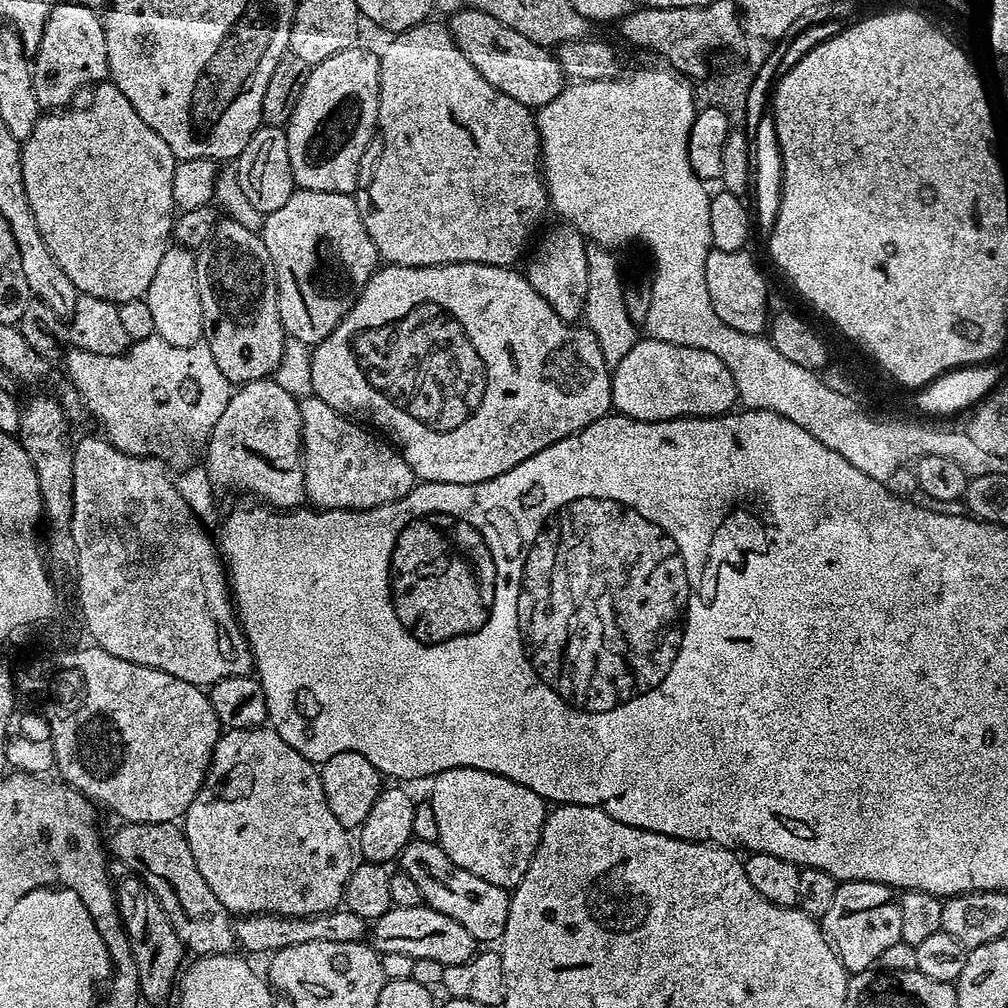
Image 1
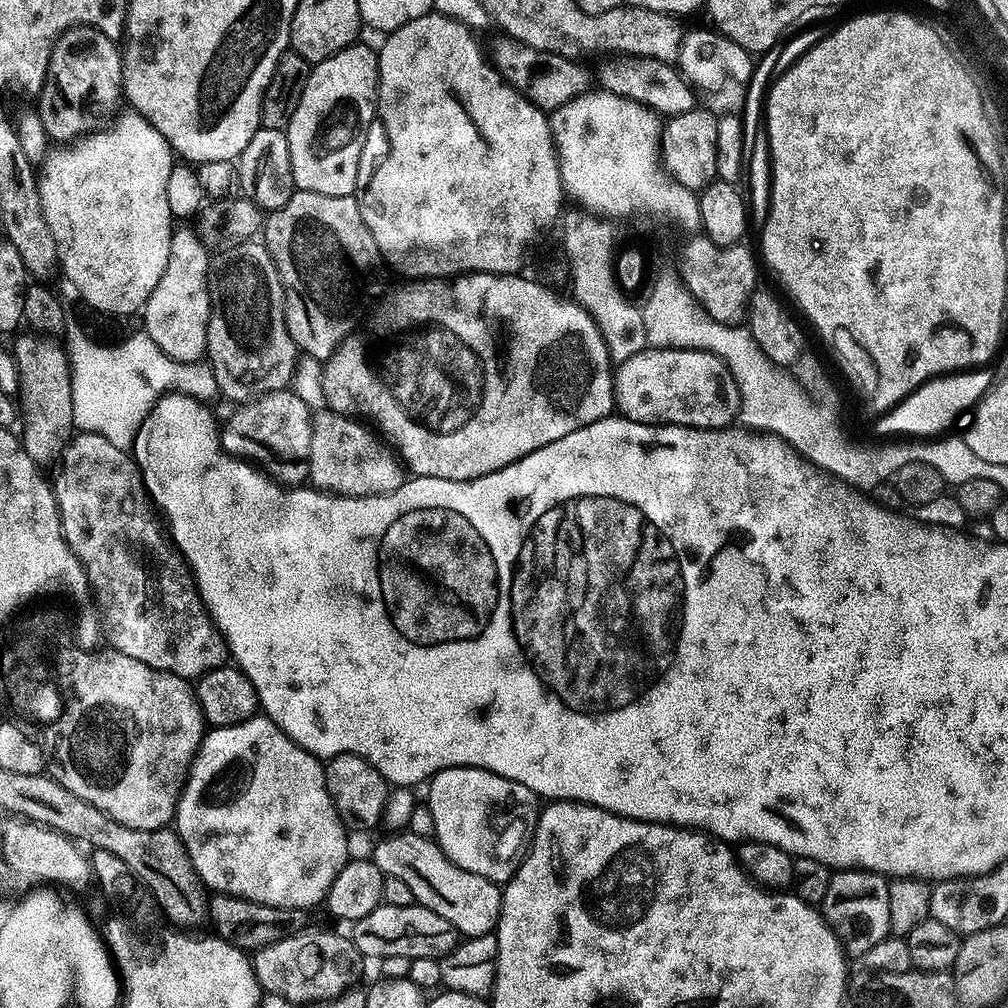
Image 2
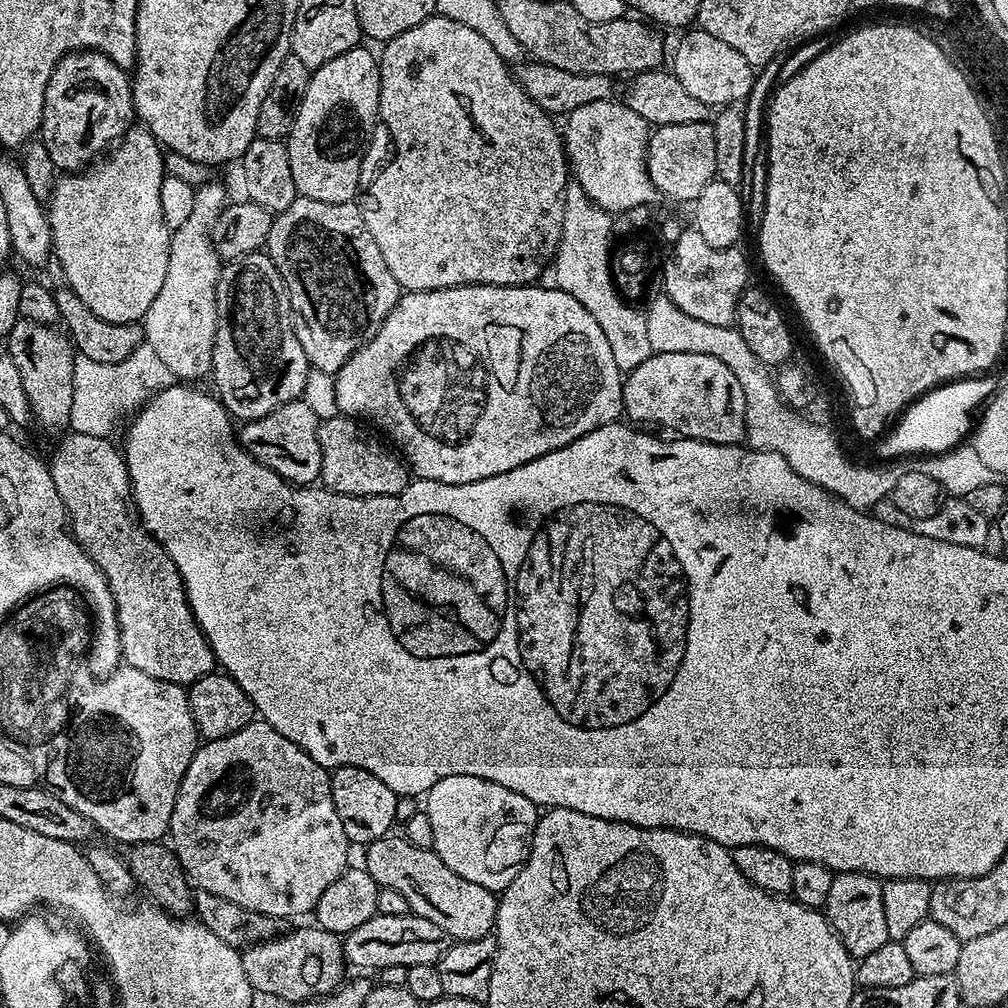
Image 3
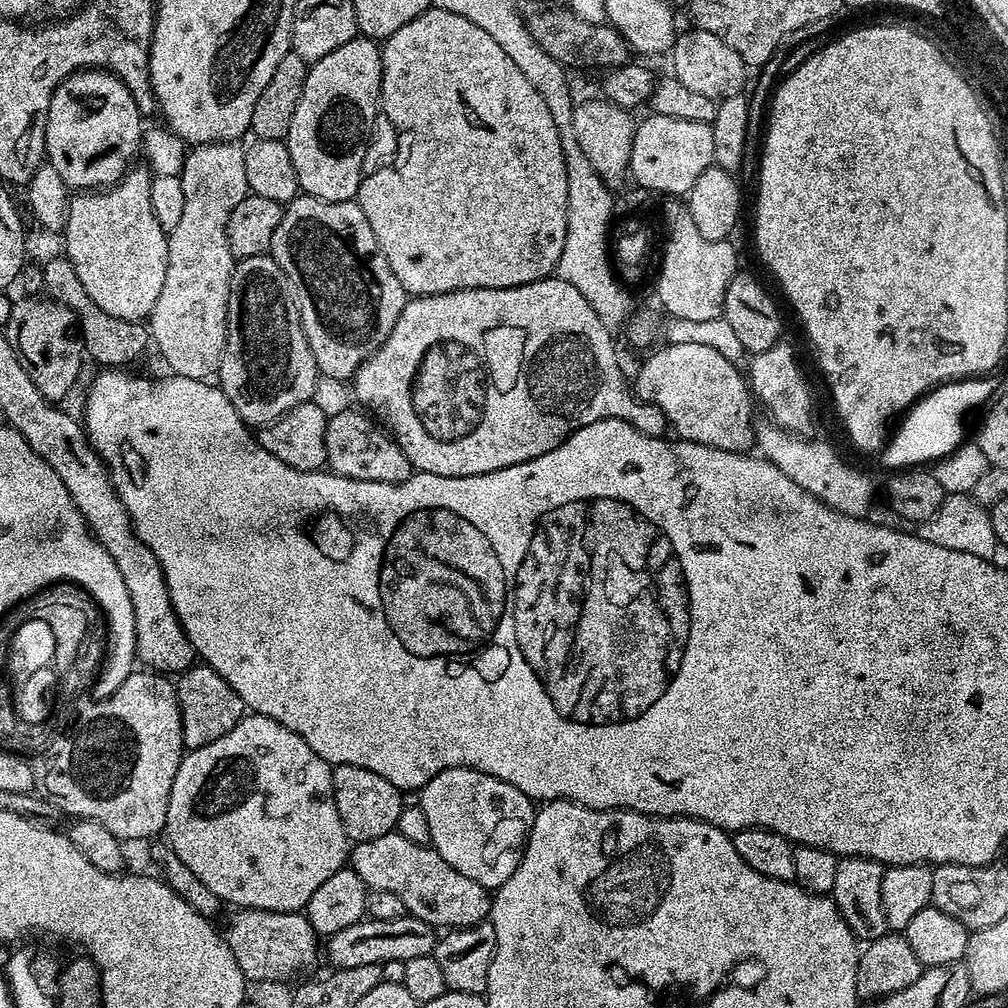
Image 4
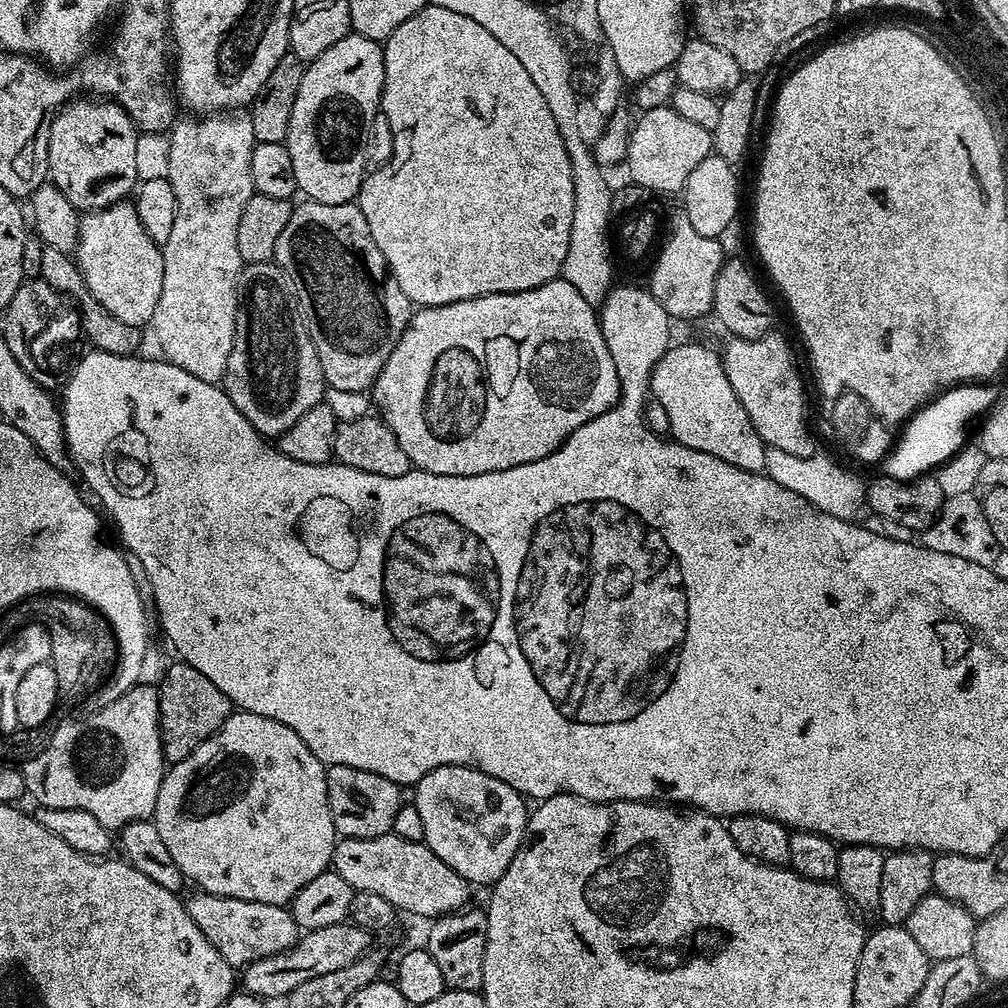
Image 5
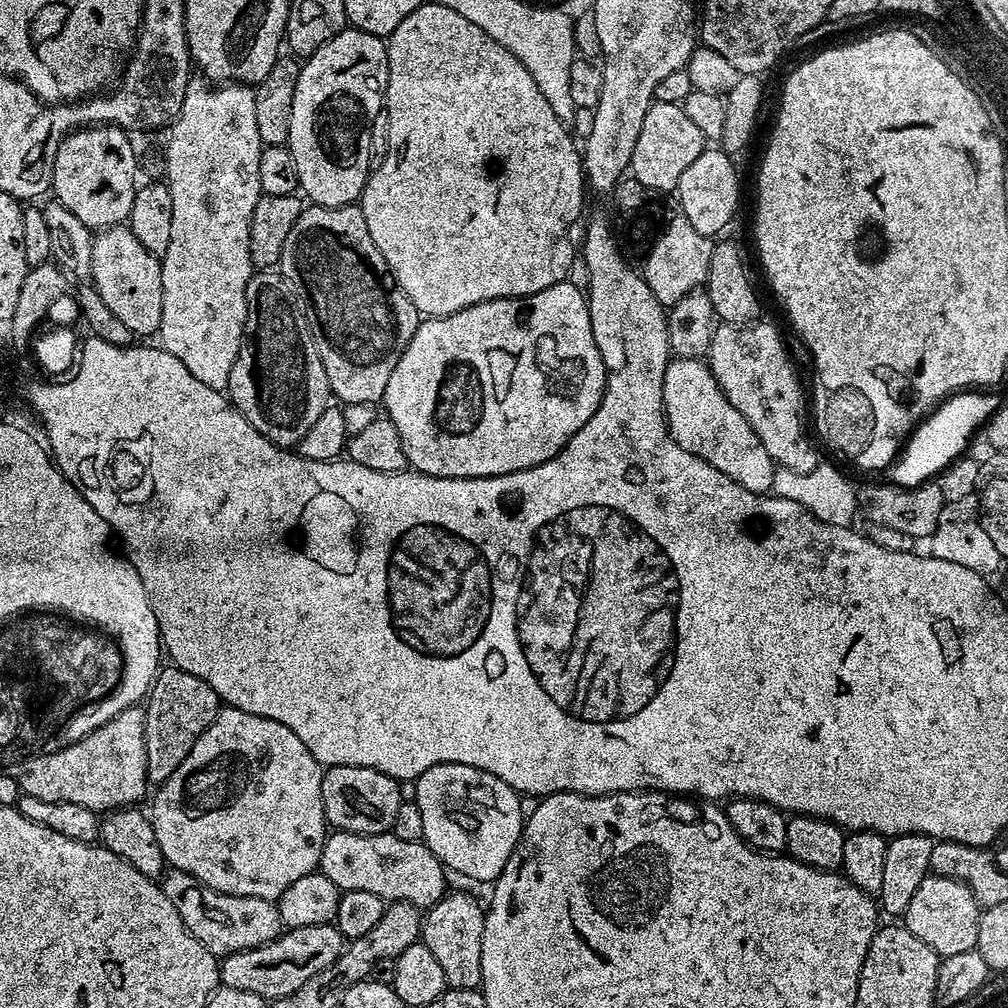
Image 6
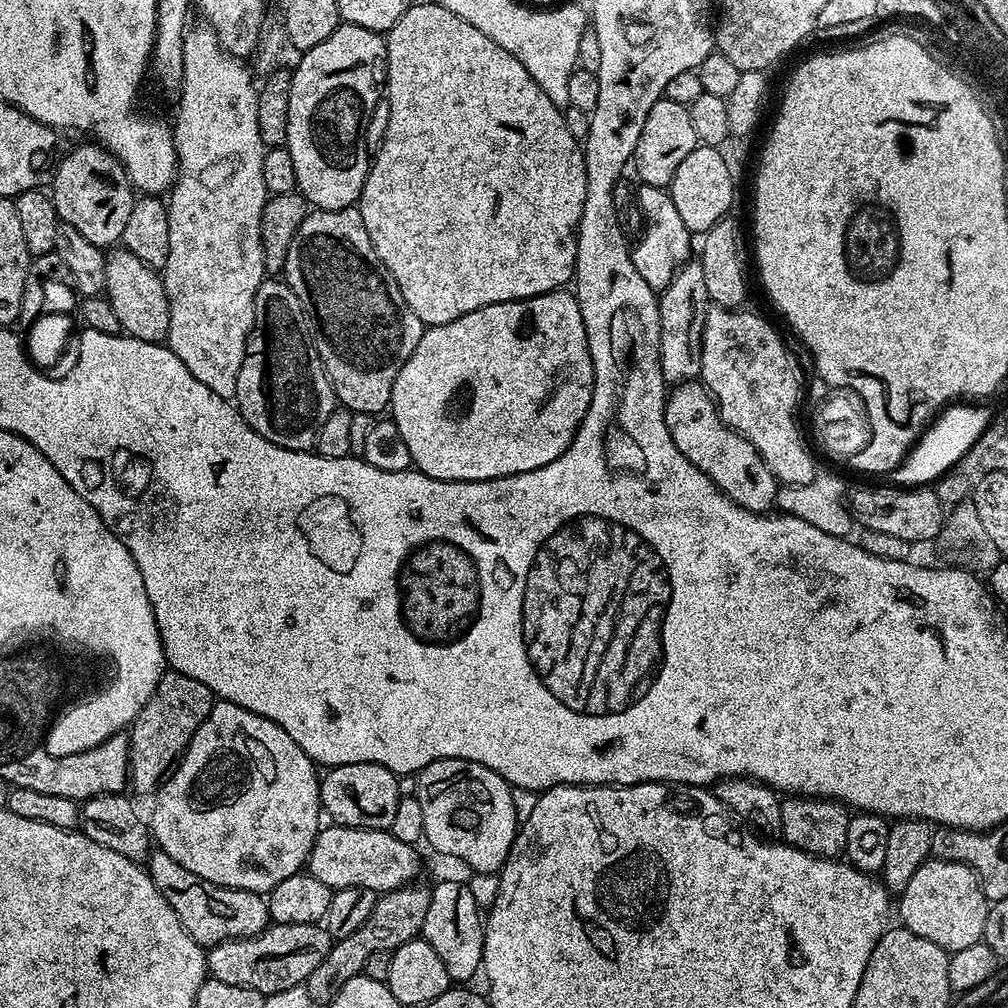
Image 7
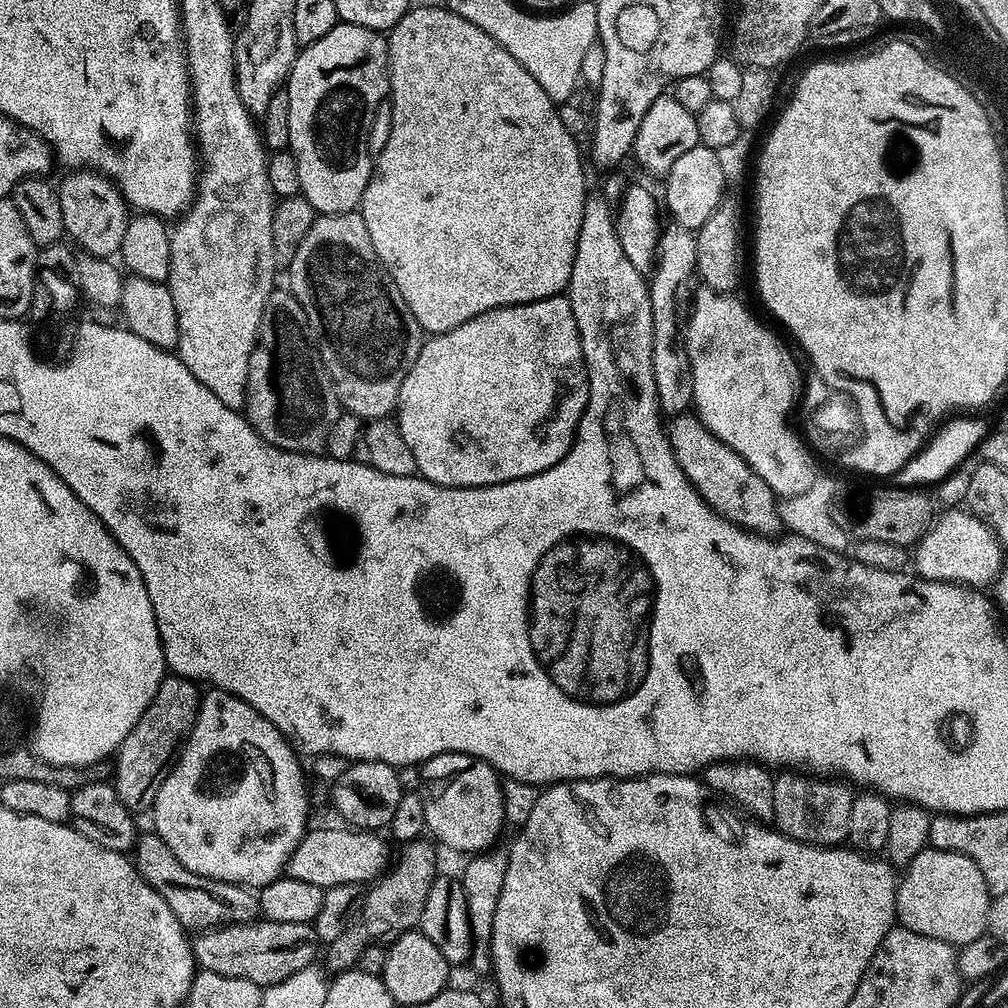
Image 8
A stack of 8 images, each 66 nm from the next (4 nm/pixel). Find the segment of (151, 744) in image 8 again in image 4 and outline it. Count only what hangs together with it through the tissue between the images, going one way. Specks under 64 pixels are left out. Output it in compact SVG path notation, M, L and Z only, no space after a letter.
M207 666L187 668L185 672L175 677L174 683L185 749L201 748L222 738L222 734L234 730L234 726L238 726L238 722L246 715L242 698L238 698L230 682L226 682L226 678L222 678L222 674L218 674L213 668Z

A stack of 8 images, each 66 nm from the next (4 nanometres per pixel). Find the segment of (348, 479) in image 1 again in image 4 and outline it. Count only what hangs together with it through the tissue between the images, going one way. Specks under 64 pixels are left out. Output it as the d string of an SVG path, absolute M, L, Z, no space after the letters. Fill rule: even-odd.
M349 410L328 417L326 426L327 467L337 476L362 482L401 484L414 474L410 458L396 445L389 433L371 415ZM364 415L364 416L363 416Z

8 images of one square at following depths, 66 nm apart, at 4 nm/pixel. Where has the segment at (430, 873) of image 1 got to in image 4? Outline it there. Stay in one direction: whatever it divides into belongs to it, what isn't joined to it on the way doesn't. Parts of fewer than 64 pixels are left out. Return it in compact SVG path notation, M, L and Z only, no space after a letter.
M395 830L387 832L382 838L359 841L351 849L350 866L369 890L390 890L390 894L398 894L398 898L402 898L407 915L416 916L437 930L472 928L476 924L485 923L492 911L493 897L489 889L474 882L474 878L466 878L466 874L458 874L458 870L454 870L450 862L443 860L435 848L426 844L406 842L406 838L402 838Z

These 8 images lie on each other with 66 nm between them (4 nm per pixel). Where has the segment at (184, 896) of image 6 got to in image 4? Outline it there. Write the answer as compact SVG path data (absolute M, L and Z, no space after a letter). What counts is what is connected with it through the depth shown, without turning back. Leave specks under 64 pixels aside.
M242 908L233 911L228 920L226 939L245 981L274 980L288 982L295 972L308 968L316 960L316 940L318 933L310 926L307 915L298 912L267 912L261 908Z

